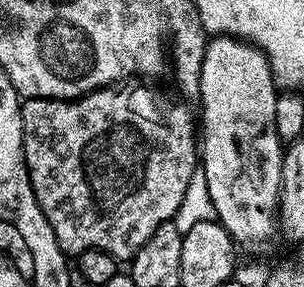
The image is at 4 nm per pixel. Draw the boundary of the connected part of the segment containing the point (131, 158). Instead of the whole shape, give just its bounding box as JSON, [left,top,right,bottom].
[22,79,197,259]

